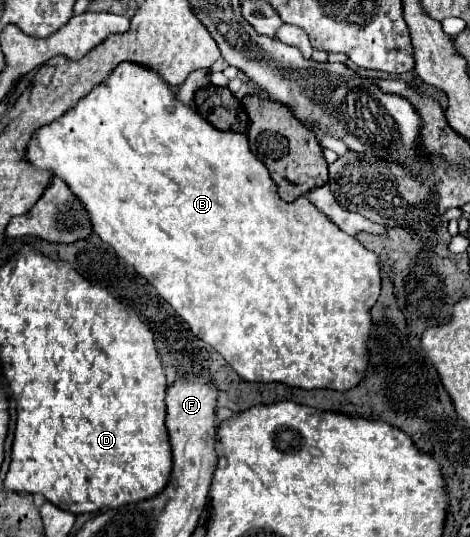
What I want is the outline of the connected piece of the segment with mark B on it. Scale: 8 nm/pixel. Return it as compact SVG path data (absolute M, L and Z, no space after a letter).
M121 62L109 74L109 78L105 78L85 98L81 98L75 108L57 118L57 122L37 130L27 148L27 160L37 168L53 170L55 176L63 178L69 184L73 194L87 208L93 222L93 232L103 242L113 246L117 256L125 258L129 266L133 266L143 278L147 278L147 282L157 288L159 296L167 300L173 310L189 324L191 332L211 348L215 348L243 380L259 382L263 378L263 384L283 382L287 386L303 390L329 388L341 392L355 388L355 384L363 380L363 372L367 372L369 364L367 340L373 326L369 312L381 292L381 268L377 256L369 252L357 238L339 230L305 196L297 198L291 204L283 202L269 176L269 170L249 150L247 138L237 132L221 132L211 128L211 124L203 120L195 108L175 100L173 88L167 88L165 80L155 70L133 62Z

